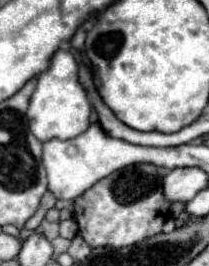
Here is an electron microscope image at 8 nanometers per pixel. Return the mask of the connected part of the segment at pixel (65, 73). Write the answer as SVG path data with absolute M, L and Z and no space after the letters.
M61 48L53 54L49 68L37 76L37 88L27 108L29 130L31 134L35 134L39 142L49 142L51 138L71 140L89 128L89 114L91 114L91 104L77 80L77 60L69 50Z

